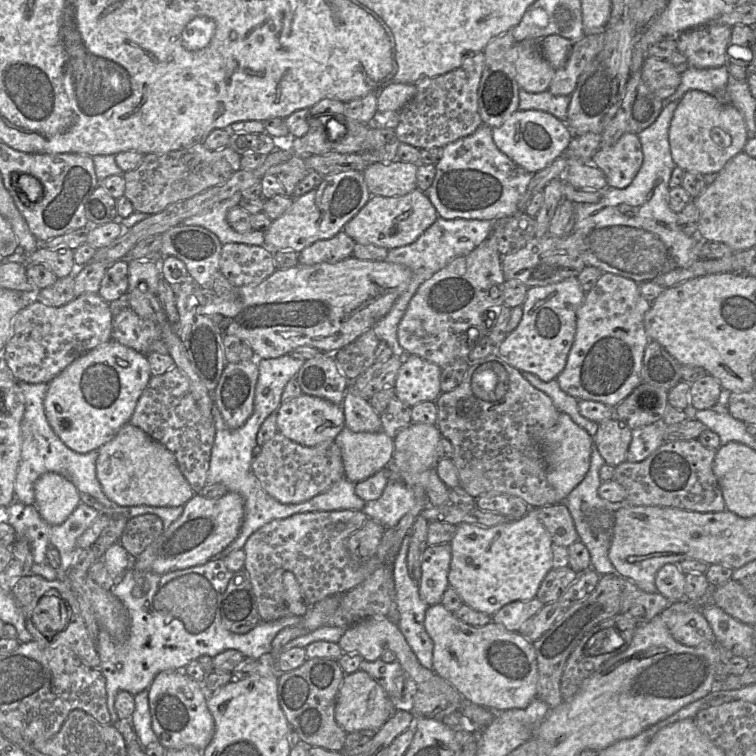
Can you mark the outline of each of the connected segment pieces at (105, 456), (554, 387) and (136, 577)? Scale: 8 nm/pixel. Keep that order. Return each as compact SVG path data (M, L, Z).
M130 422L97 451L97 478L105 495L119 506L184 506L194 495L175 456L163 444Z
M521 372L523 377L536 389L545 393L552 401L555 408L562 413L567 414L574 423L584 429L591 437L594 437L598 423L584 418L578 410L578 400L563 392L556 381L543 382L537 376Z
M223 559L209 560L202 565L165 574L136 570L130 565L111 589L111 592L122 601L128 610L130 617L129 637L125 643L117 644L106 630L99 630L96 640L96 650L100 657L99 670L106 680L107 708L113 717L117 717L115 698L118 692L127 691L135 696L135 710L130 721L143 748L158 741L152 729L148 698L148 688L157 674L163 671L184 672L185 667L200 656L205 655L213 658L225 650L237 650L245 658L257 660L262 655L271 652L271 642L281 630L300 624L302 617L292 615L273 622L261 620L245 634L236 634L225 629L220 616L220 603L233 574L226 567Z

